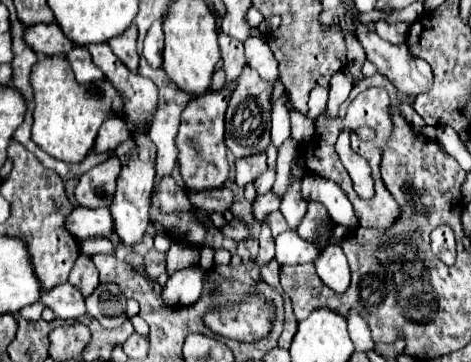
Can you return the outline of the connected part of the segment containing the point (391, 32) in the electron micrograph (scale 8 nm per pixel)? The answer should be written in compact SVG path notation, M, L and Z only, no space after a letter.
M386 21L378 23L378 35L390 43L404 43L406 33L408 33L406 23L386 23Z

